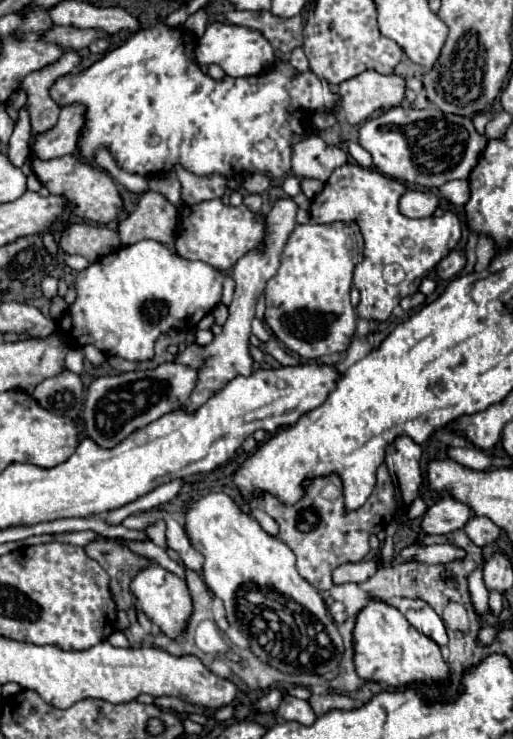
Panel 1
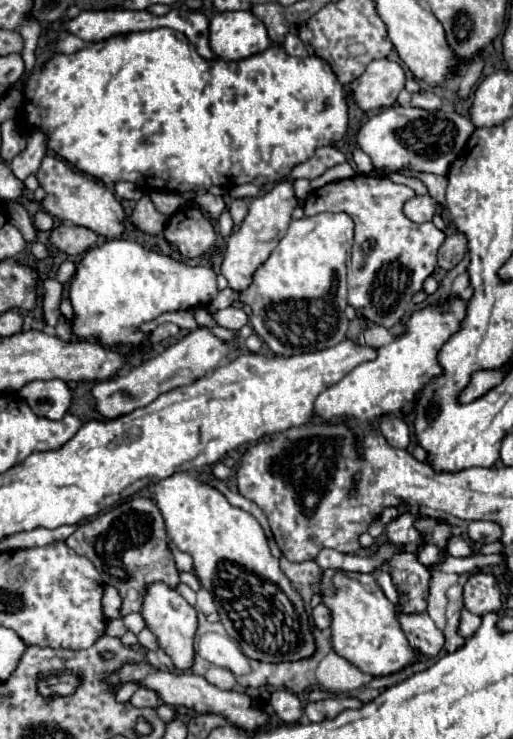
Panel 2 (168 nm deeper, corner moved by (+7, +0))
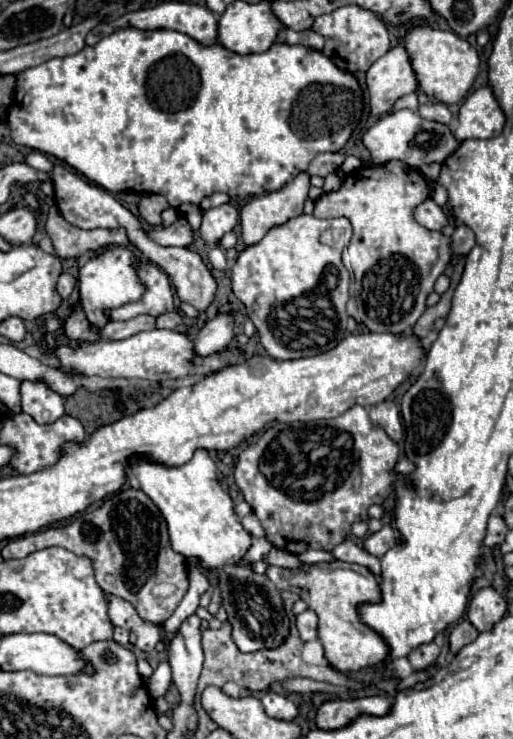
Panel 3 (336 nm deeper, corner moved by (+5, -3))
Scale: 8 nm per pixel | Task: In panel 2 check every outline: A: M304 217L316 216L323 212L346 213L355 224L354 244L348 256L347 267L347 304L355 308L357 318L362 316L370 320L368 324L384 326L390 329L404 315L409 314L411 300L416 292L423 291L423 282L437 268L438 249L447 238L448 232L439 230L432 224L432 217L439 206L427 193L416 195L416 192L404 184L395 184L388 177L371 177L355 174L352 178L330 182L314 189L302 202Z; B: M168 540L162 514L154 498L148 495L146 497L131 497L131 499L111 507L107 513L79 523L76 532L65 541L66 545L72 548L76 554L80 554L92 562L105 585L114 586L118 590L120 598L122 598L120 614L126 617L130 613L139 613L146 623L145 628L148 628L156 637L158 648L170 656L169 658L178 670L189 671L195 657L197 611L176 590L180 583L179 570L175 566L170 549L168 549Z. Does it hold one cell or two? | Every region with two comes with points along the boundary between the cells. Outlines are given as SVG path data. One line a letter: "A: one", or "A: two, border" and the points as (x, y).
A: two, border (415, 195), (402, 205), (403, 212), (413, 221), (430, 221)
B: two, border (175, 589), (163, 581), (152, 581), (145, 588), (139, 612)

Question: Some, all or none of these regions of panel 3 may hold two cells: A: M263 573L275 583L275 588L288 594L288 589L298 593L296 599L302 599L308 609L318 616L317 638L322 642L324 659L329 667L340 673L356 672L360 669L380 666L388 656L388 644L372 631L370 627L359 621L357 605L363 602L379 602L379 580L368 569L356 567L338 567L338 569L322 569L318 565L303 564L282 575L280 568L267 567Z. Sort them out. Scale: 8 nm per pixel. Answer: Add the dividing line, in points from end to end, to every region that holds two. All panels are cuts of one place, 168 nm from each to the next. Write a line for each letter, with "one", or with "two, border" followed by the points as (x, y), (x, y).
A: one

